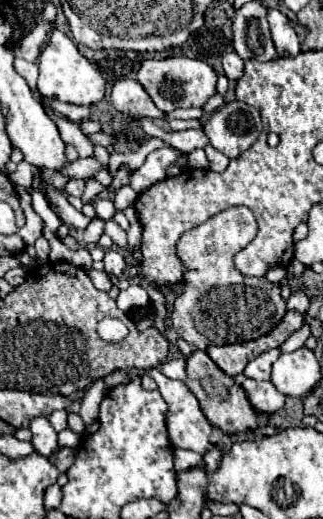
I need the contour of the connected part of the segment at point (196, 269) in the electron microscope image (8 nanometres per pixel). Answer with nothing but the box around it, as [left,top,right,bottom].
[173,207,287,349]

